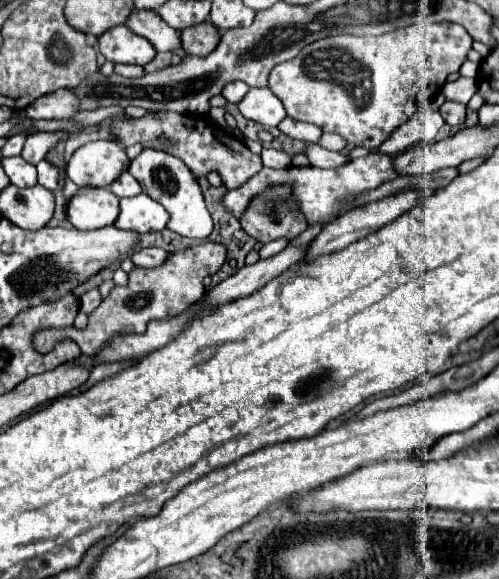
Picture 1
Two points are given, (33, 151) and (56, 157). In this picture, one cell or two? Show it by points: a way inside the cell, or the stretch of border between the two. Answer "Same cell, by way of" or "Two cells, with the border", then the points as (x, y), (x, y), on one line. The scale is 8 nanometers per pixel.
Two cells, with the border (45, 158), (46, 154), (50, 150), (52, 150), (53, 147), (56, 147), (56, 144), (62, 138), (67, 139)

